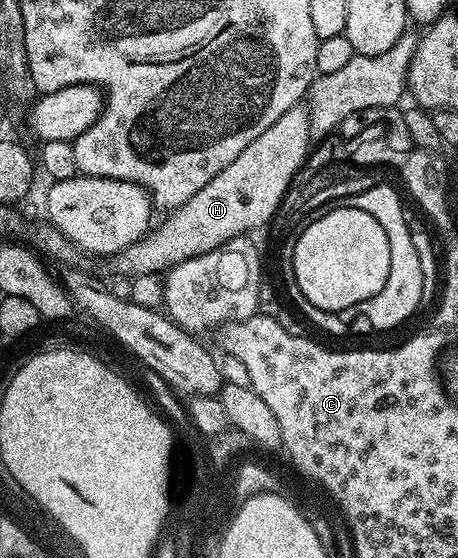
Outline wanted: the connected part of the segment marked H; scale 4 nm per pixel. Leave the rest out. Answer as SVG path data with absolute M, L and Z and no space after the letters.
M303 104L290 107L286 115L270 123L254 143L248 144L234 163L226 163L226 167L222 167L222 171L218 171L202 191L195 193L182 207L169 212L165 216L168 218L145 233L141 241L116 254L114 264L117 271L125 273L128 279L159 274L186 259L201 257L224 241L251 234L251 229L266 224L270 219L272 221L285 204L284 196L296 172L303 167L308 157L308 144L313 144L313 141L307 108Z

